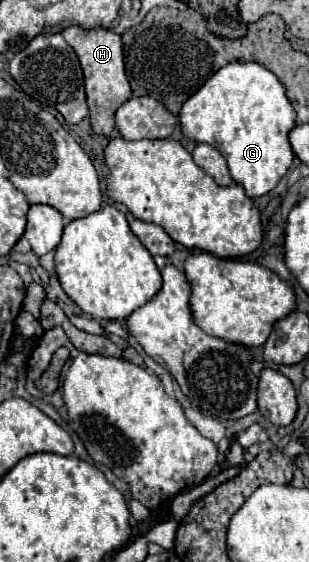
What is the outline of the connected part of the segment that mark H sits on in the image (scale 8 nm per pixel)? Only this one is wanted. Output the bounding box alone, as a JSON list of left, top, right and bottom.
[63,25,131,137]

